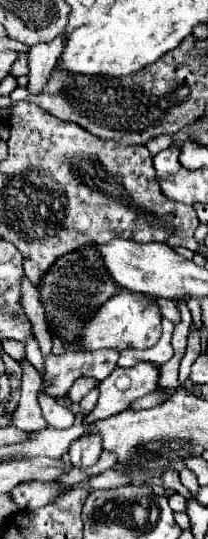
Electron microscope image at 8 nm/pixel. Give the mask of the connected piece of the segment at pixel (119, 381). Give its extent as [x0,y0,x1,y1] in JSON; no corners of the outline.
[82,361,160,425]

